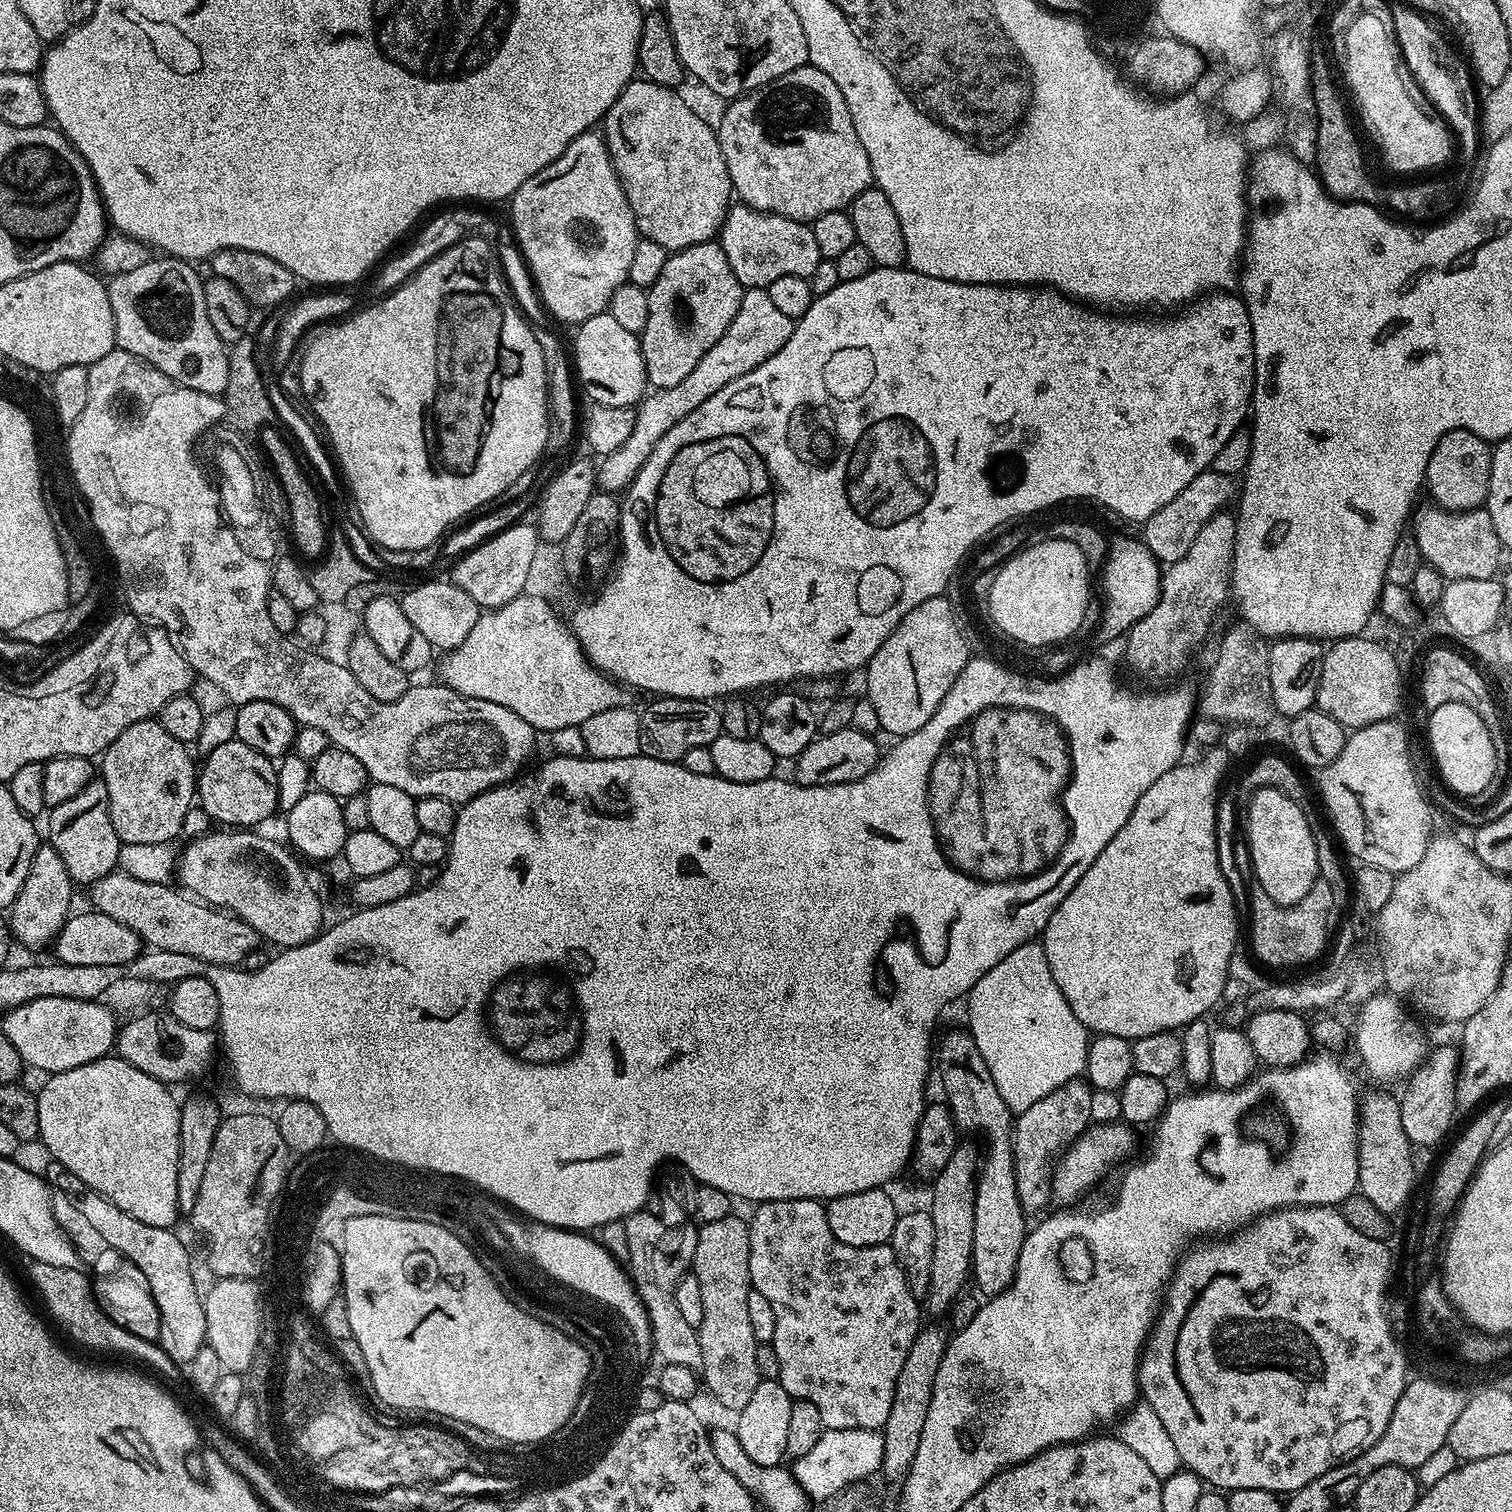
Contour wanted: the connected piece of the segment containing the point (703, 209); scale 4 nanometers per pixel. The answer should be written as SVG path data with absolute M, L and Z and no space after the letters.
M633 78L631 82L624 87L622 94L618 94L614 106L610 106L610 110L605 114L602 121L602 135L605 142L608 143L608 153L612 159L614 170L620 179L622 190L626 194L626 202L630 202L630 210L634 214L637 233L639 233L643 239L658 242L658 246L667 248L669 253L681 252L682 249L689 248L690 246L698 246L699 244L707 244L715 241L721 225L724 224L725 215L734 200L730 174L726 170L726 162L722 158L720 137L717 129L713 127L713 125L711 128L711 126L679 96L680 94L679 91L667 88L666 86L658 86L649 80Z

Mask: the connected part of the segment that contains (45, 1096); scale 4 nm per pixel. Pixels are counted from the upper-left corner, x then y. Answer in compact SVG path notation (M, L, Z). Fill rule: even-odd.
M116 1054L103 1056L101 1060L95 1060L89 1064L74 1066L74 1070L53 1072L45 1080L48 1081L45 1082L44 1089L36 1096L36 1105L38 1106L38 1126L40 1127L39 1139L44 1140L49 1154L52 1155L51 1159L57 1164L66 1166L66 1170L70 1170L70 1174L82 1178L85 1188L90 1188L99 1196L104 1196L114 1206L118 1206L118 1210L130 1214L130 1218L138 1218L138 1222L146 1222L146 1226L172 1228L175 1225L176 1216L181 1215L178 1206L178 1146L180 1145L178 1136L181 1101L172 1097L173 1089L150 1074L142 1074L139 1066L131 1064L129 1060L121 1060Z

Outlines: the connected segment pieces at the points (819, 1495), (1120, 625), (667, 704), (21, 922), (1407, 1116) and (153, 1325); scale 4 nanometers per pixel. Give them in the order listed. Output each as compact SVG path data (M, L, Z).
M826 1430L807 1454L795 1457L790 1471L809 1501L827 1502L866 1476L877 1475L882 1466L883 1435L877 1430Z
M1123 534L1117 535L1116 540L1109 543L1109 550L1105 556L1102 566L1104 571L1104 600L1106 606L1102 610L1098 628L1094 632L1095 642L1102 646L1120 637L1120 639L1146 616L1157 604L1161 592L1162 568L1156 556L1145 546L1141 539L1126 537Z
M662 696L649 699L649 704L640 712L640 755L683 761L695 748L707 749L723 733L719 707L706 700Z
M47 842L41 843L34 854L34 862L30 862L30 874L26 874L26 882L22 882L22 890L18 890L16 901L12 903L10 909L10 932L15 943L17 940L28 948L40 948L43 944L51 945L73 911L72 891L74 891L72 879L58 855L58 850L54 850Z
M1455 1047L1436 1048L1429 1051L1425 1061L1407 1077L1406 1084L1408 1089L1405 1090L1404 1096L1399 1097L1400 1109L1402 1110L1402 1130L1406 1130L1406 1138L1413 1146L1424 1146L1426 1148L1436 1144L1452 1128L1452 1119L1458 1113L1456 1102L1456 1078L1460 1070L1460 1053Z
M121 1252L103 1253L95 1255L94 1270L90 1272L93 1283L93 1291L100 1309L110 1317L115 1324L122 1326L122 1330L130 1330L143 1340L153 1342L160 1338L160 1315L158 1314L158 1302L154 1302L154 1294L150 1290L150 1284L146 1282L142 1270L130 1262Z

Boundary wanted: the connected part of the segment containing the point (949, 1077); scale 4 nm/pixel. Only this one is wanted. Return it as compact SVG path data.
M963 1027L956 1028L953 1032L948 1032L944 1036L944 1041L939 1041L938 1044L938 1064L940 1060L940 1084L944 1087L943 1099L948 1105L948 1109L952 1111L952 1116L956 1120L957 1129L961 1133L964 1132L977 1132L982 1139L988 1143L988 1149L982 1152L982 1163L978 1168L978 1175L976 1177L976 1193L974 1194L974 1250L972 1251L972 1271L970 1273L971 1283L976 1283L975 1291L981 1297L991 1298L1002 1294L1012 1285L1012 1279L1016 1273L1018 1266L1018 1254L1022 1254L1022 1242L1024 1241L1026 1233L1029 1231L1030 1224L1027 1224L1026 1214L1020 1208L1020 1199L1018 1198L1018 1186L1016 1185L1016 1157L1012 1151L1012 1130L1014 1127L1014 1113L1006 1106L1006 1102L1002 1102L1002 1094L998 1094L998 1086L994 1086L994 1078L990 1078L990 1070L986 1066L986 1062L982 1062L982 1054L978 1054L978 1046L974 1042L972 1033L965 1030Z

